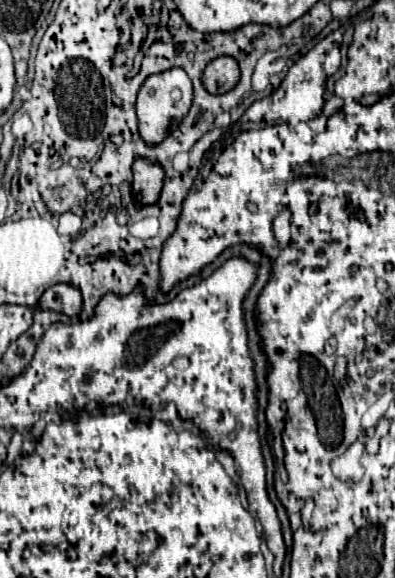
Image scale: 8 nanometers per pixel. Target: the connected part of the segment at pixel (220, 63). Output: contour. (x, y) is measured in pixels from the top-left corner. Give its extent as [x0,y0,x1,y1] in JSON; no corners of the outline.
[203,55,239,93]

